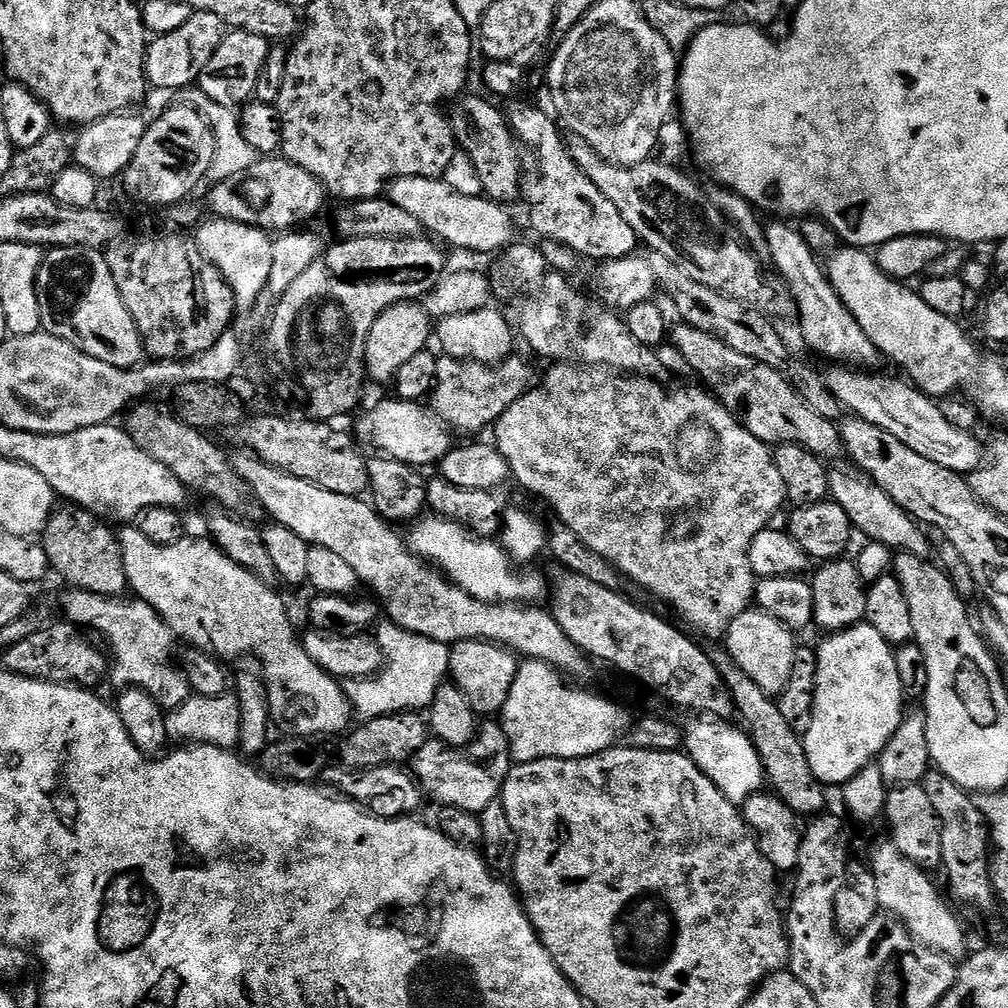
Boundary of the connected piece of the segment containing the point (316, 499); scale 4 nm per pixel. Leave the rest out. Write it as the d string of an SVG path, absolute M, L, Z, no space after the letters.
M247 459L239 461L239 472L244 476L259 505L262 504L273 516L271 519L277 525L288 527L294 534L300 535L308 545L334 550L334 554L346 558L346 562L350 562L350 566L354 566L357 577L363 583L365 580L377 592L375 595L378 597L387 619L393 624L412 631L416 635L424 635L428 639L434 639L449 646L457 644L459 640L491 640L494 644L502 644L505 648L511 648L521 657L553 664L564 674L573 672L574 675L580 676L587 670L589 661L586 659L585 653L581 652L579 646L564 633L562 626L558 624L551 611L543 612L540 606L525 606L520 602L481 600L480 597L464 591L447 575L441 574L435 567L429 566L421 557L417 556L406 543L405 537L399 536L392 529L395 527L385 520L367 499L346 494L334 494L322 486L311 484L302 478L294 478L282 470L272 468L262 460Z

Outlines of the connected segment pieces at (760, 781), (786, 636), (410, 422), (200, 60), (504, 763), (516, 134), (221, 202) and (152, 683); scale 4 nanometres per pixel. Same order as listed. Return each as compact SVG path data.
M700 718L697 724L687 725L686 728L686 752L692 757L700 769L730 798L737 806L743 805L745 800L749 800L755 792L761 791L765 787L766 777L763 763L760 761L758 750L752 744L752 738L743 727L728 724L724 718Z
M753 606L748 611L738 614L734 622L730 622L726 649L733 656L734 662L762 688L765 694L776 698L788 685L788 679L794 670L798 647L796 636L797 633L787 628L783 620Z
M389 398L382 401L377 408L370 409L361 418L360 432L376 447L377 453L388 455L392 460L406 462L421 470L427 469L427 464L439 465L440 459L454 447L453 433L448 425L431 407L414 400Z
M193 12L190 22L186 22L178 30L155 37L149 43L148 53L144 55L149 85L153 89L188 87L191 89L199 81L202 70L206 70L210 58L214 58L214 50L222 46L229 31L222 18L218 18L218 14Z
M496 722L481 723L476 739L463 748L450 748L440 740L429 739L410 761L411 771L420 781L429 801L437 800L437 805L477 814L484 812L490 802L501 799L504 783L513 766L508 739Z
M522 101L511 103L514 105L507 108L506 115L513 137L532 150L538 160L538 171L527 171L521 179L521 195L530 206L533 228L543 239L566 245L578 256L594 258L597 262L633 255L640 244L637 232L623 218L614 202L598 190L571 158L557 119L550 112L548 114Z
M260 158L245 172L237 172L208 192L208 208L217 220L229 220L260 228L269 234L288 234L312 220L324 208L326 193L322 182L283 158Z
M79 586L67 590L63 619L81 630L93 628L108 639L114 657L114 672L125 680L125 685L146 690L146 694L150 694L150 698L154 698L154 702L158 702L158 706L165 710L181 708L193 696L192 687L188 685L183 671L174 663L174 633L145 600L103 596L97 592L87 592Z

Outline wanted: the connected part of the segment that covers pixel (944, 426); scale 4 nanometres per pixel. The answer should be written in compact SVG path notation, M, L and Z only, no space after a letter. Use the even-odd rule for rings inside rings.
M832 366L822 382L828 387L829 394L839 402L841 409L848 408L853 417L870 422L898 438L922 458L930 458L930 462L938 462L938 466L946 466L946 470L954 470L961 474L973 472L986 459L986 448L975 440L972 432L962 430L951 424L942 414L939 403L927 392L920 391L907 379L887 380L884 376L862 374L860 370L848 366Z

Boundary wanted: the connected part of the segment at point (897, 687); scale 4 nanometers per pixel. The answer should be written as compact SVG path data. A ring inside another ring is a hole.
M867 622L856 624L852 628L844 629L842 632L825 635L823 639L820 648L815 649L818 674L816 675L816 693L814 694L814 714L810 718L810 730L806 730L806 734L802 739L806 758L809 759L810 769L813 770L813 774L816 775L821 784L824 786L829 786L829 784L842 786L847 780L854 778L854 774L858 774L863 768L869 767L879 757L881 750L886 746L886 742L890 742L896 728L904 720L906 697L902 686L902 678L898 678L898 666L896 665L896 654L893 645L888 644L886 638L882 638L882 634L878 634L878 630L874 630L872 624Z

